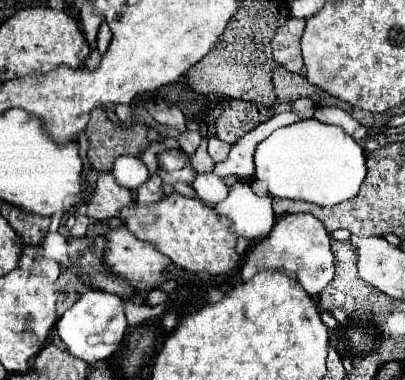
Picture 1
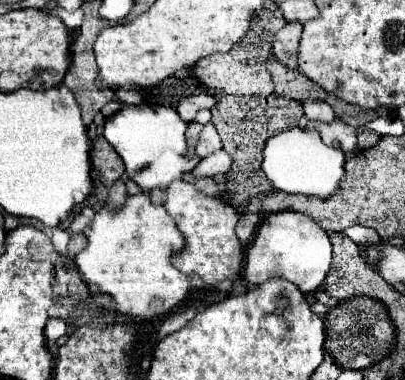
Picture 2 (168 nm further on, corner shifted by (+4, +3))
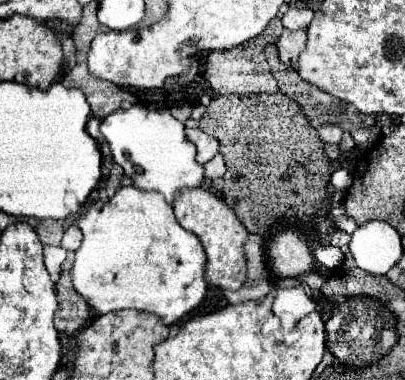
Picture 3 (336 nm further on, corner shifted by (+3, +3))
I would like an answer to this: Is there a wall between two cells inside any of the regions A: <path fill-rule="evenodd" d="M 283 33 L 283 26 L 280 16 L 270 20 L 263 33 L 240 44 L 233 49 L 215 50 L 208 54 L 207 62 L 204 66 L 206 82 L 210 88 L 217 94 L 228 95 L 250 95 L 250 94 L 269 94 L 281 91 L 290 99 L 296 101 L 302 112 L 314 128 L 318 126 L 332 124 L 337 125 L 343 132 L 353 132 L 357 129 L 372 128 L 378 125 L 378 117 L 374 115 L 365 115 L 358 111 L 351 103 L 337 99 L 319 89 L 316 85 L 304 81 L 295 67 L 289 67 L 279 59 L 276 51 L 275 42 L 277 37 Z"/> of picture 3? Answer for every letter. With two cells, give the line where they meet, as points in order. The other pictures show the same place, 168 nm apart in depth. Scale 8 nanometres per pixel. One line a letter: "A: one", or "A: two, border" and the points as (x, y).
A: two, border (274, 42), (272, 41), (264, 49), (264, 55), (279, 89)

